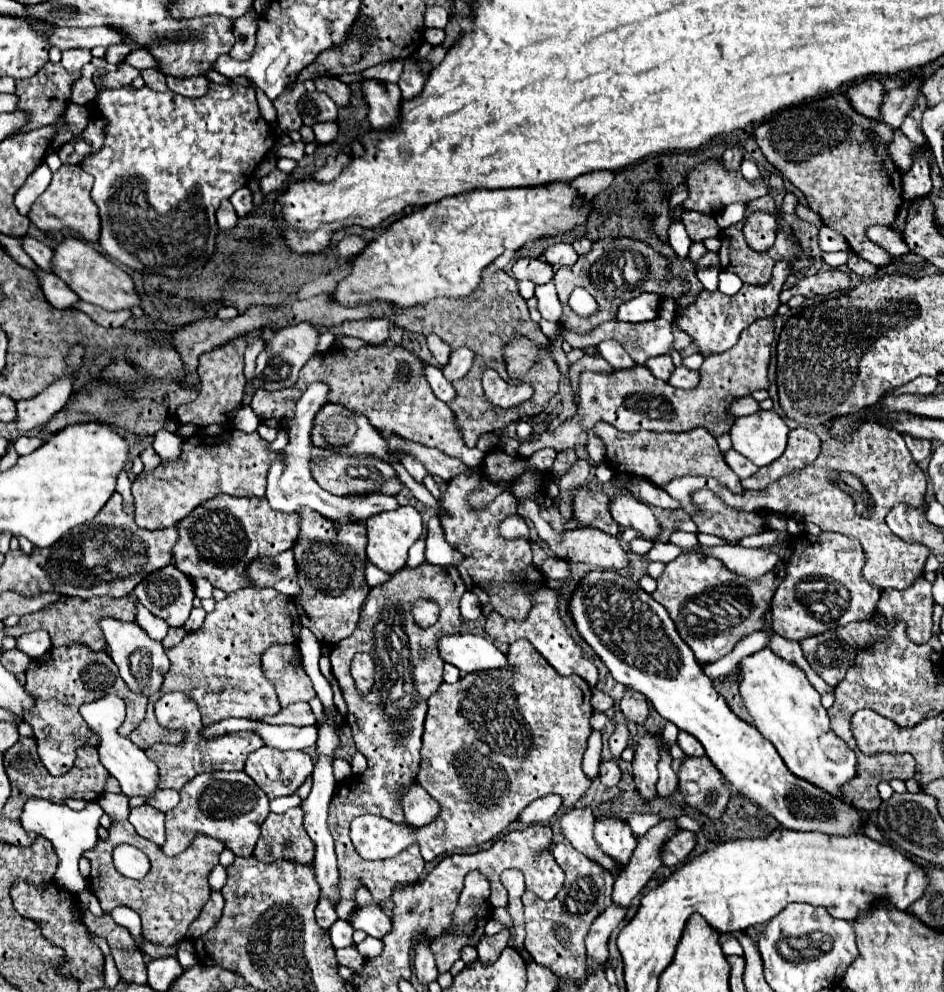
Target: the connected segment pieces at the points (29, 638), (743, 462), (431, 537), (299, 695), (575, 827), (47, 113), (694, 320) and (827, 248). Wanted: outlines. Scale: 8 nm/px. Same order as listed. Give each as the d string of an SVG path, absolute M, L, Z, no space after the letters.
M38 630L38 632L30 632L30 634L22 634L16 640L16 648L26 652L32 658L40 658L42 654L46 654L48 650L52 650L52 638L48 632Z
M736 450L724 452L724 458L730 462L730 468L732 468L742 480L746 480L746 478L750 478L752 474L758 472L758 466L752 464L752 462L750 462L748 458L744 458L742 454L738 454Z
M430 518L428 522L428 552L426 552L426 562L430 564L444 564L444 560L450 560L450 564L460 564L464 562L462 552L456 552L444 538L444 530L440 524L440 518Z
M272 644L262 656L264 674L276 682L276 692L282 706L310 702L316 698L310 676L306 674L304 666L296 662L298 656L300 650L296 644Z
M572 808L572 810L568 810L566 814L560 816L560 826L562 826L564 838L576 850L580 850L582 854L586 854L590 860L598 862L600 866L608 868L610 872L616 872L622 866L612 866L612 858L608 858L596 846L596 842L592 838L592 822L594 822L594 816L592 816L592 810L590 808L582 808L582 810Z
M48 62L32 78L16 82L16 94L20 98L18 108L32 114L32 122L28 122L28 126L24 126L20 132L48 126L48 122L56 120L56 114L66 110L70 102L70 88L64 78L78 80L80 74L68 74L60 64Z
M778 262L778 266L774 268L774 276L772 276L770 284L764 284L764 286L750 286L750 284L746 286L744 284L738 290L738 294L734 294L734 296L726 296L718 290L716 292L702 290L690 306L676 310L674 324L692 338L692 342L698 346L698 352L704 358L712 356L712 354L722 354L738 342L740 332L748 324L752 324L758 318L776 314L776 310L780 306L778 304L778 294L782 290L782 284L786 282L786 278L788 278L788 264Z
M822 226L822 230L820 230L820 236L818 236L820 240L820 248L824 250L824 252L834 252L834 250L844 250L844 248L848 248L848 242L842 238L842 234L836 234L834 230L830 230L830 228L826 228L826 226Z

